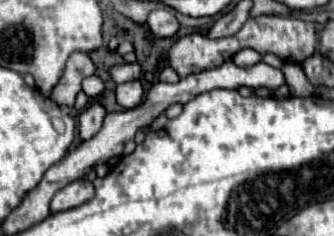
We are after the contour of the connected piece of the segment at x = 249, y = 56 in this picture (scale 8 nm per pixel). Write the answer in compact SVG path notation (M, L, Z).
M242 49L242 51L238 51L238 53L232 57L232 61L234 61L238 67L252 67L252 65L260 63L262 57L260 57L254 49Z

